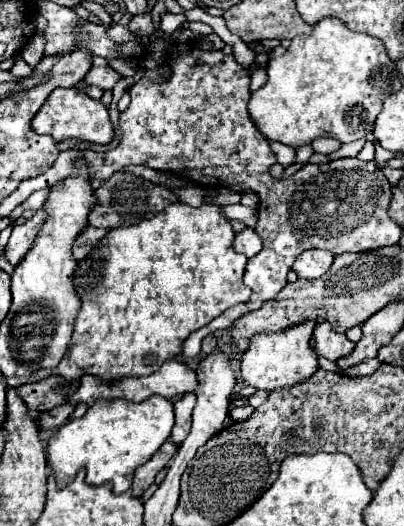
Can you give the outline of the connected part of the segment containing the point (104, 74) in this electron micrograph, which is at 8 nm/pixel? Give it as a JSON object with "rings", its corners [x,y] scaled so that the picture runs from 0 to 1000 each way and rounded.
{"rings":[[[252,125],[252,129],[228,129],[218,141],[213,141],[213,148],[208,148],[208,156],[223,163],[243,163],[243,167],[252,167],[252,171],[277,171],[282,163],[287,163],[287,156],[297,156],[307,144],[302,141],[292,141],[277,125]]]}

